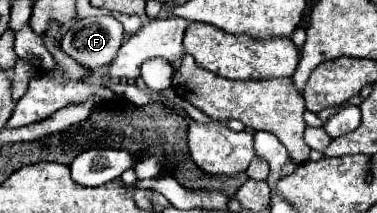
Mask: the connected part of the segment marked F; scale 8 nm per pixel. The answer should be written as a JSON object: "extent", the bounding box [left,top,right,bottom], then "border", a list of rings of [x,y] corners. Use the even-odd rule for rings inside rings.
{"extent":[61,16,123,70],"border":[[[113,16],[77,20],[61,38],[61,48],[75,62],[95,70],[111,64],[123,42],[123,26]]]}

